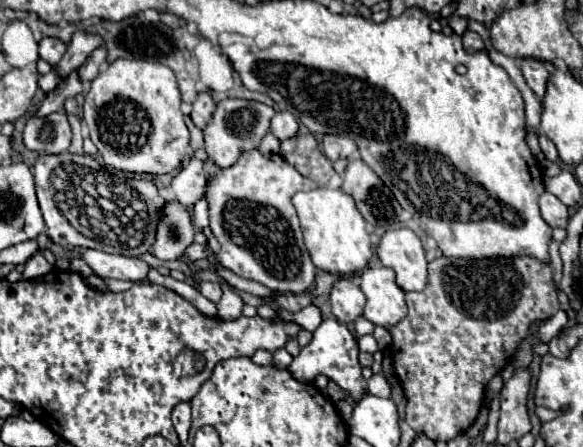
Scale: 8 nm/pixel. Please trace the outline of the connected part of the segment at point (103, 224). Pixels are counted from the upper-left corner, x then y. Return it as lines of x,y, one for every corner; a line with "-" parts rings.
73,153
39,155
33,177
39,207
47,225
45,233
55,243
131,257
141,257
151,251
159,219
163,217
163,203
167,203
153,181
109,173
91,155

